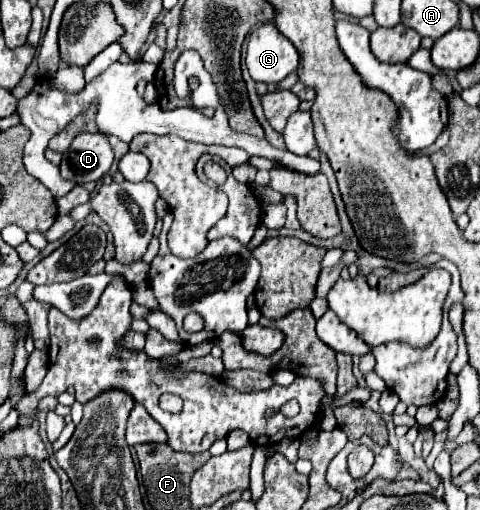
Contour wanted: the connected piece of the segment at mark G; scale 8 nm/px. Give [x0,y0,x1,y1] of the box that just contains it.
[246,24,298,82]

